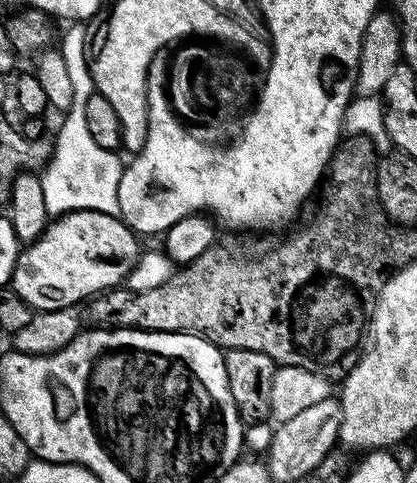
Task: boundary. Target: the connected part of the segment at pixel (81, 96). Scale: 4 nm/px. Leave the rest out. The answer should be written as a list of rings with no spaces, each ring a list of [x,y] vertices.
[[[82,22],[70,24],[64,37],[62,34],[59,50],[64,57],[72,84],[74,101],[68,112],[64,114],[65,122],[57,129],[57,137],[53,141],[53,155],[49,158],[40,174],[43,187],[43,203],[47,203],[47,211],[51,215],[80,213],[120,214],[119,183],[123,172],[123,161],[111,149],[99,147],[95,138],[87,131],[87,119],[83,119],[83,107],[87,99],[95,91],[93,77],[90,75],[87,42],[88,26]]]

